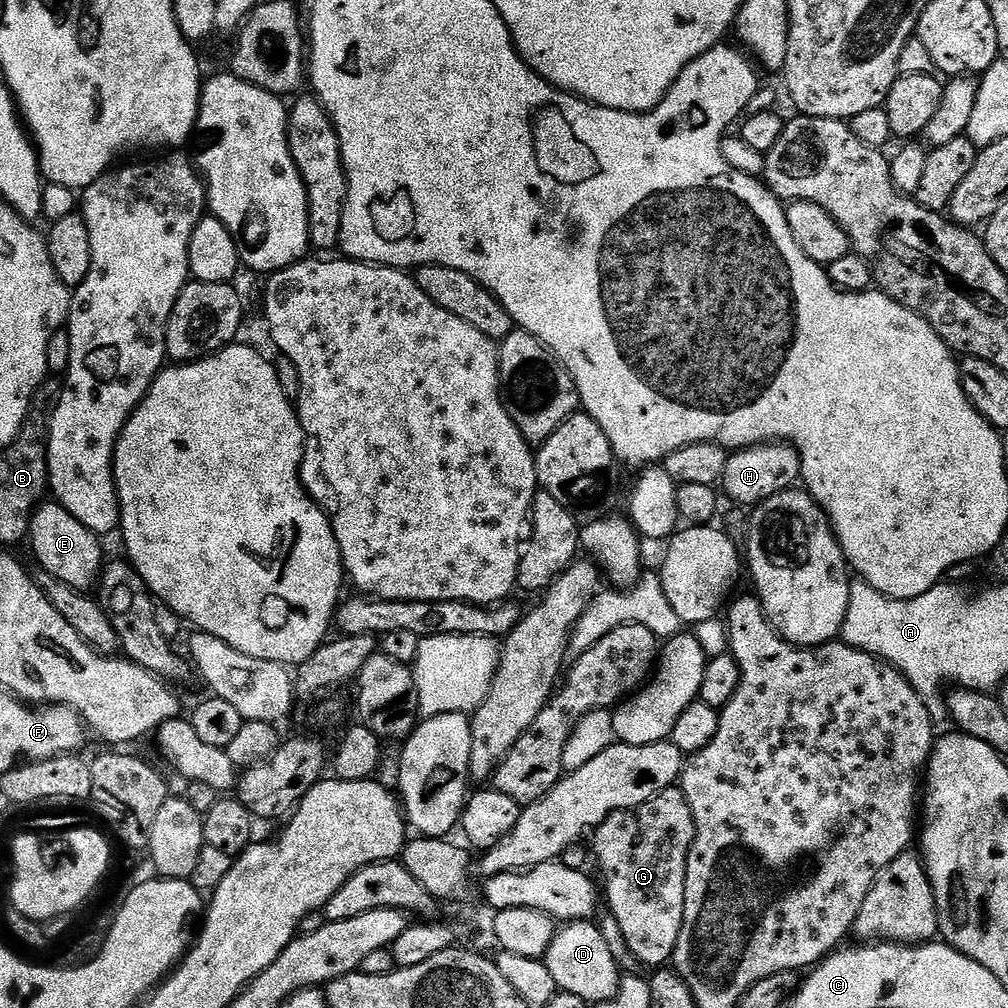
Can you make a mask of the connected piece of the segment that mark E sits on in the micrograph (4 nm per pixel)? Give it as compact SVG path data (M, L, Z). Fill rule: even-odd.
M45 502L32 515L31 544L37 562L44 567L47 575L61 580L73 590L92 590L97 587L106 567L101 537L82 526L82 522L78 522L78 518L74 518L74 514L67 512L58 502Z

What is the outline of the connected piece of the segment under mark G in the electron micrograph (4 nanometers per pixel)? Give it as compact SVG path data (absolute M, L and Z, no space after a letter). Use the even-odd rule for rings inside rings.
M673 786L627 812L612 813L594 829L592 838L596 860L600 863L600 872L608 887L606 908L608 904L607 911L618 922L618 926L622 926L627 951L632 951L642 963L649 964L649 969L656 970L667 965L678 946L678 934L682 934L688 855L696 840L694 814L683 791Z

